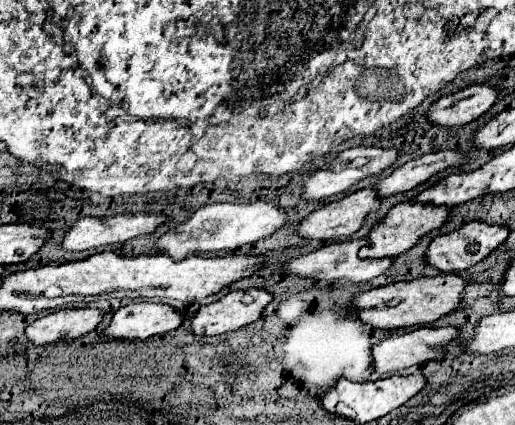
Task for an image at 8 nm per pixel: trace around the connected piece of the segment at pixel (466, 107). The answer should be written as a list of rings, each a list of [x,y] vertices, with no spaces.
[[[471,85],[459,93],[441,97],[429,109],[429,121],[443,127],[467,125],[485,115],[499,99],[499,89],[493,85]]]

